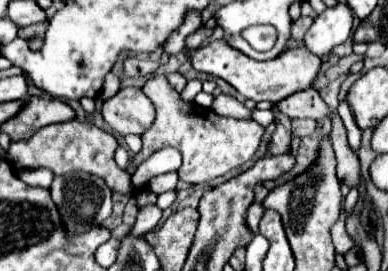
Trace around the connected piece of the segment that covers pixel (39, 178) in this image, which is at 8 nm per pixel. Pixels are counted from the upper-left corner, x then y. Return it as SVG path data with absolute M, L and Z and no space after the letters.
M29 168L29 170L21 170L21 172L19 172L19 178L21 178L23 182L33 184L33 186L49 188L51 182L53 182L53 172L47 170L47 168L41 168L41 170L33 170L33 168Z

